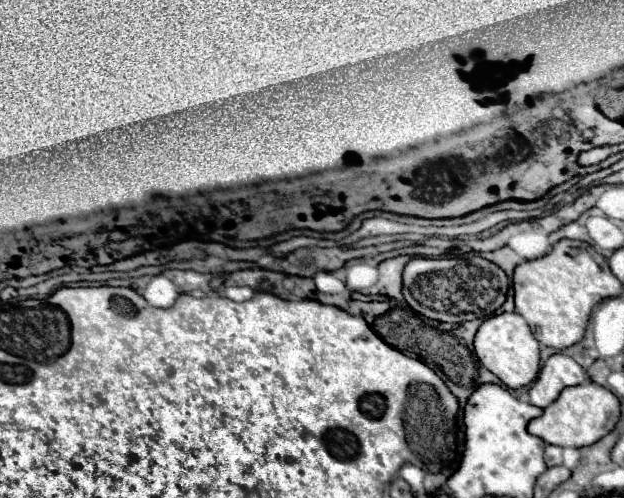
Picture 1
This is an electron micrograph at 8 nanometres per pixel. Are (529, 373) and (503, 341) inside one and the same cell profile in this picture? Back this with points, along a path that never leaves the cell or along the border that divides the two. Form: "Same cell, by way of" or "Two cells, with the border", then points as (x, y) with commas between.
Same cell, by way of (517, 347)

